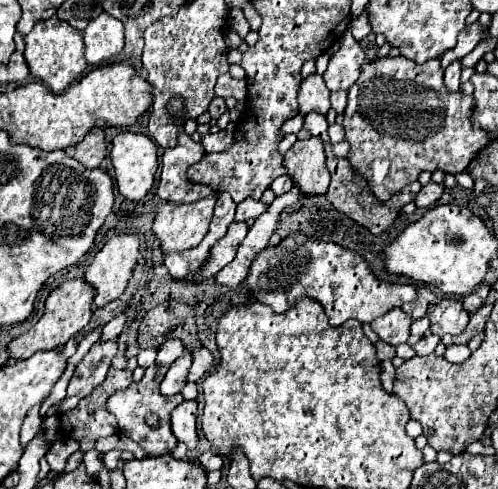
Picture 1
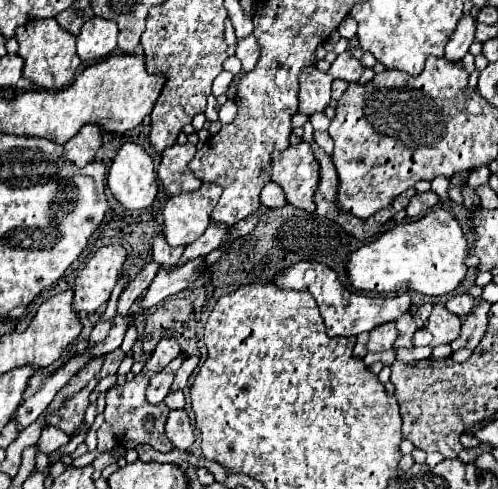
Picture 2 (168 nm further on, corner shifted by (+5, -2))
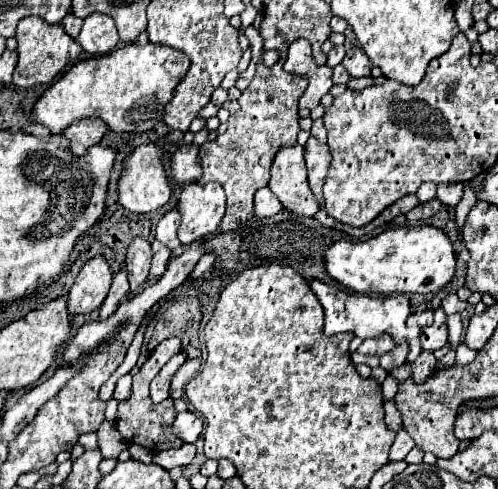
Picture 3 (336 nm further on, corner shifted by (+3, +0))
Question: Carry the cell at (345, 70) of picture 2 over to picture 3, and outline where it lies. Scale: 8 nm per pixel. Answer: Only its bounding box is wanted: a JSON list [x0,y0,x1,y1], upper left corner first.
[343,49,373,77]

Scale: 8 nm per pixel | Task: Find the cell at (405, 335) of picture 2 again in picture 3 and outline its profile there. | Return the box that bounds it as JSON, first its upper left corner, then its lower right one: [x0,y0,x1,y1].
[381,343,409,371]

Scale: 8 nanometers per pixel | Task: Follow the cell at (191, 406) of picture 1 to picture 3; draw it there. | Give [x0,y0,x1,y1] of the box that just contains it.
[173,411,203,443]

